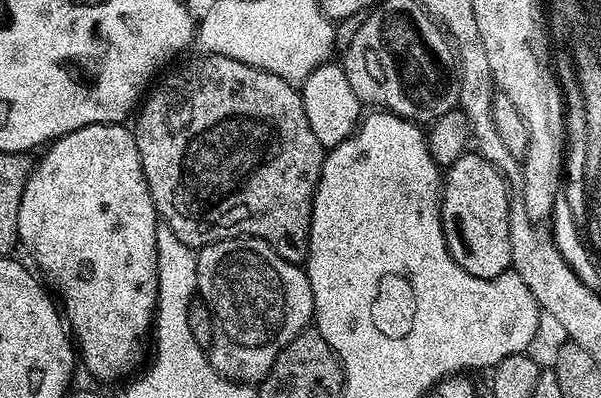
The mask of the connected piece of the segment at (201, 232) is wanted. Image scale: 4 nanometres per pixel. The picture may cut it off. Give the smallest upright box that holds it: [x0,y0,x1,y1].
[135,53,327,266]

